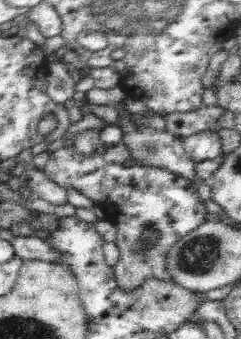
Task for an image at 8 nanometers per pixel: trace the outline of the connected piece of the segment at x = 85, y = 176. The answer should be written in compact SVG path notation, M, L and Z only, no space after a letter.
M123 140L111 148L104 148L100 154L82 154L73 146L61 147L50 154L43 171L64 191L74 189L103 207L107 217L117 227L115 243L118 245L120 256L113 267L118 287L124 291L134 291L135 287L142 285L146 277L170 280L170 275L166 273L166 261L163 258L166 250L178 238L182 238L185 234L197 229L203 222L208 221L206 218L208 211L204 201L198 195L198 186L194 182L161 167L136 162Z

